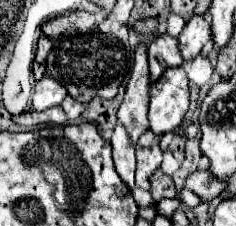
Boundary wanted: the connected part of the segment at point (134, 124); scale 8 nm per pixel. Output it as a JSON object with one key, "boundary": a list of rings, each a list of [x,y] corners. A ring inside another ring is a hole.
{"boundary":[[[139,42],[135,48],[133,72],[125,88],[125,98],[117,112],[119,122],[129,130],[133,142],[137,142],[143,128],[147,128],[149,90],[151,90],[151,78],[149,78],[149,64],[147,64],[147,44]]]}

